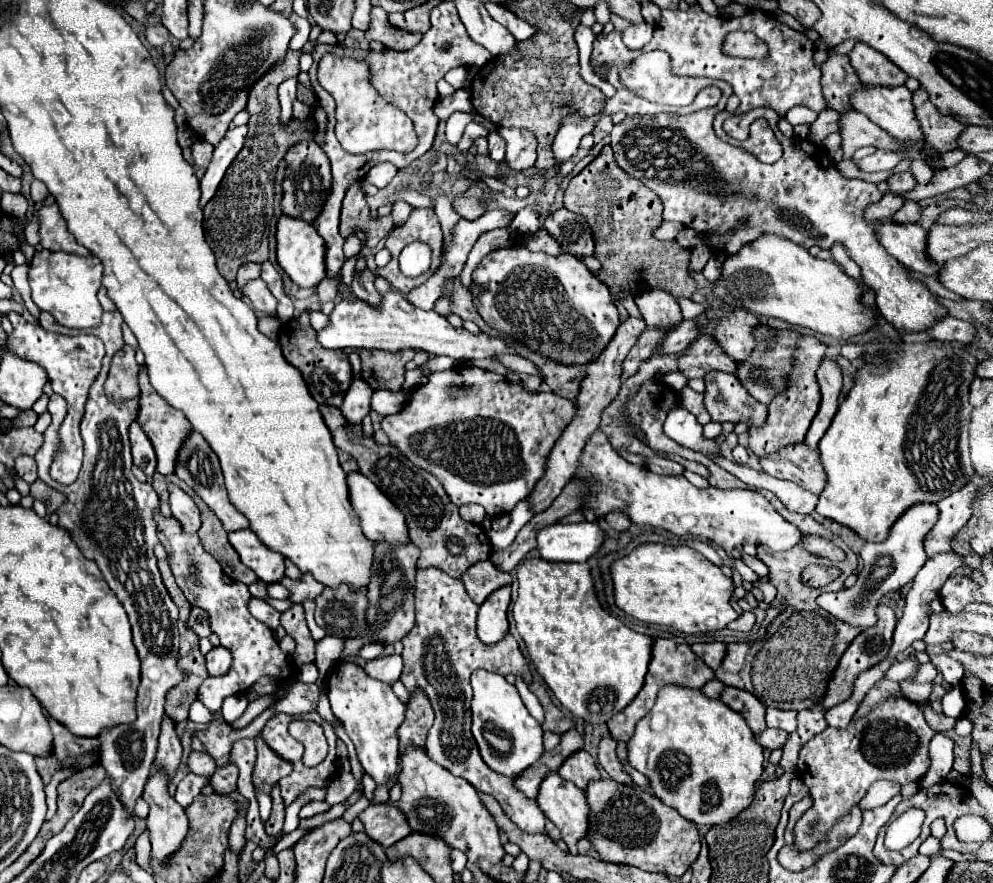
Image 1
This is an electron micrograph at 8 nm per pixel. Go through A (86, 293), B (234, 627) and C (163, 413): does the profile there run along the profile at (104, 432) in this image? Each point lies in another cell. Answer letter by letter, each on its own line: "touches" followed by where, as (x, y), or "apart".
A: touches (93, 326)
B: touches (155, 524)
C: touches (138, 409)

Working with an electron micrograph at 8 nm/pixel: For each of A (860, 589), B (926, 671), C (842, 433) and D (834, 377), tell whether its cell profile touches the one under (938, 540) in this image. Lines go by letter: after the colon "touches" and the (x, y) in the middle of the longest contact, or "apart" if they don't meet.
A: touches (930, 531)
B: apart
C: touches (954, 492)
D: apart

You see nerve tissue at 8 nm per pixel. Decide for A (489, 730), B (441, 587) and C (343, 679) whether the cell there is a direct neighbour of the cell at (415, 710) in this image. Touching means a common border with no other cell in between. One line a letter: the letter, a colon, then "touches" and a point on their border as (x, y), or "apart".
A: apart
B: touches (431, 708)
C: touches (397, 732)

